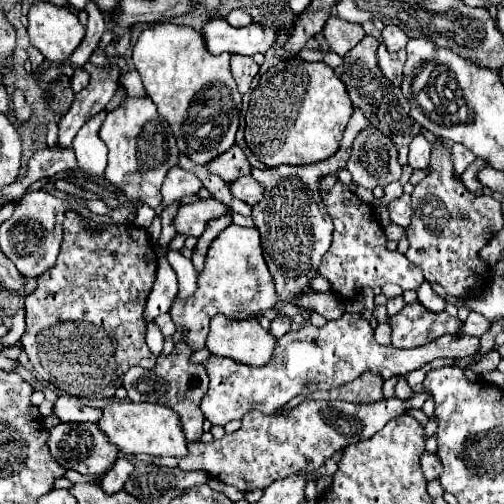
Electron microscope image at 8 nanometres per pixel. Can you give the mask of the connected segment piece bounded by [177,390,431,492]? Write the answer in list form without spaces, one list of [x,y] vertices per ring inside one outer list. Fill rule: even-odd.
[[[421,390],[407,400],[393,396],[389,400],[359,406],[343,400],[305,400],[283,416],[249,412],[243,416],[241,430],[211,444],[189,442],[189,456],[177,458],[177,466],[181,470],[203,470],[209,476],[219,478],[221,482],[231,484],[243,492],[255,488],[265,490],[277,480],[321,468],[325,460],[329,460],[337,450],[361,440],[369,440],[389,420],[411,410],[419,410],[429,396],[431,394],[427,390]]]

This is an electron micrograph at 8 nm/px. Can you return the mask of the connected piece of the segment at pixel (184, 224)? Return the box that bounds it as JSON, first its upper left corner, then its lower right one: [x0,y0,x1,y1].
[173,200,229,238]

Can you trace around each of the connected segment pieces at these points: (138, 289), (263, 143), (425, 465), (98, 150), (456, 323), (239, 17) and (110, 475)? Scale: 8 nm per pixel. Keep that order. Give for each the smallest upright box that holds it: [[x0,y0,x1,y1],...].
[[21,212,157,398],[245,56,353,168],[421,452,441,480],[73,112,107,176],[389,302,461,348],[227,8,253,28],[99,458,133,494]]

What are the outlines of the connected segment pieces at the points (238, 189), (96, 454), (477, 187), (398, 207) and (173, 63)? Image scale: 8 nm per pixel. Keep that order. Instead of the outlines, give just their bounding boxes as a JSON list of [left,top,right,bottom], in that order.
[[231,176,263,206],[47,422,119,474],[461,160,485,196],[387,194,411,228],[133,24,241,164]]

